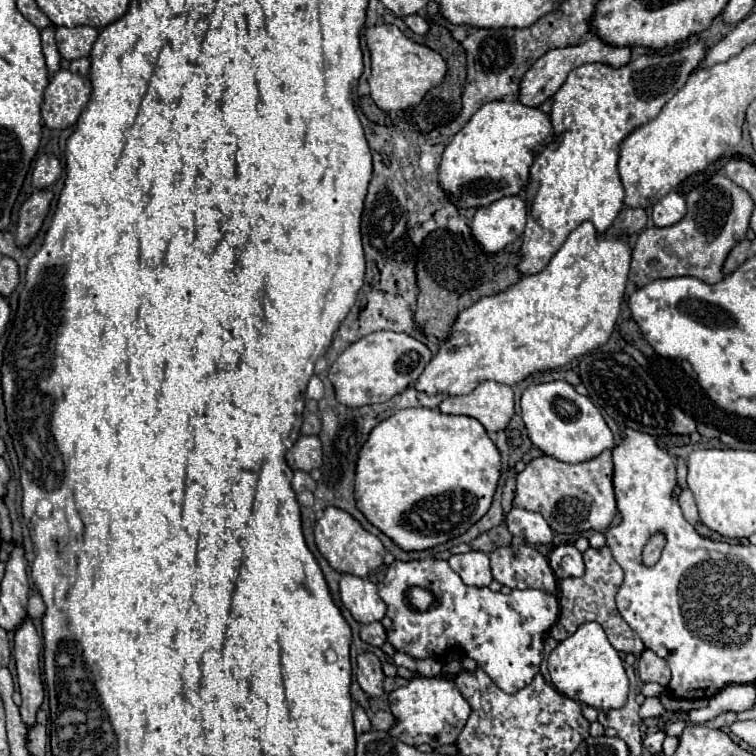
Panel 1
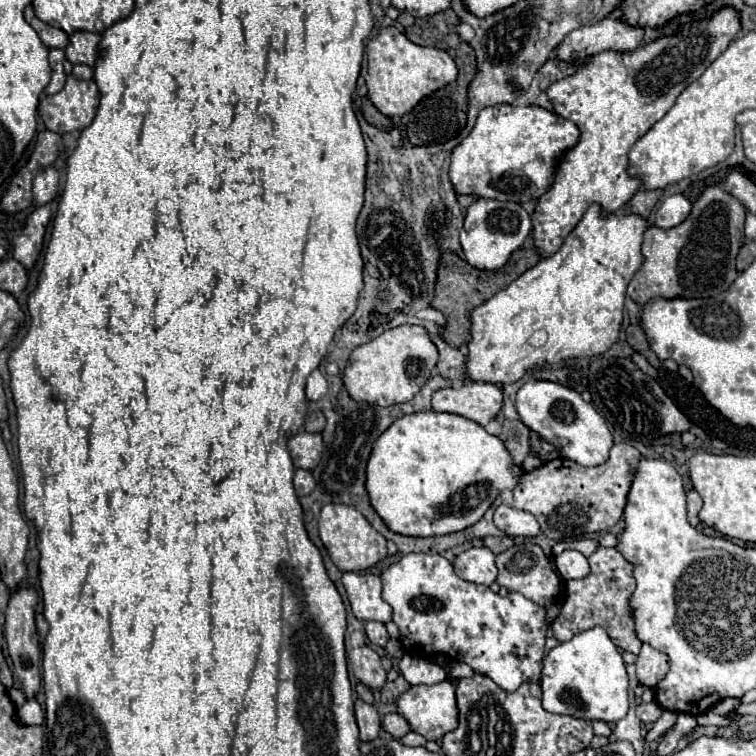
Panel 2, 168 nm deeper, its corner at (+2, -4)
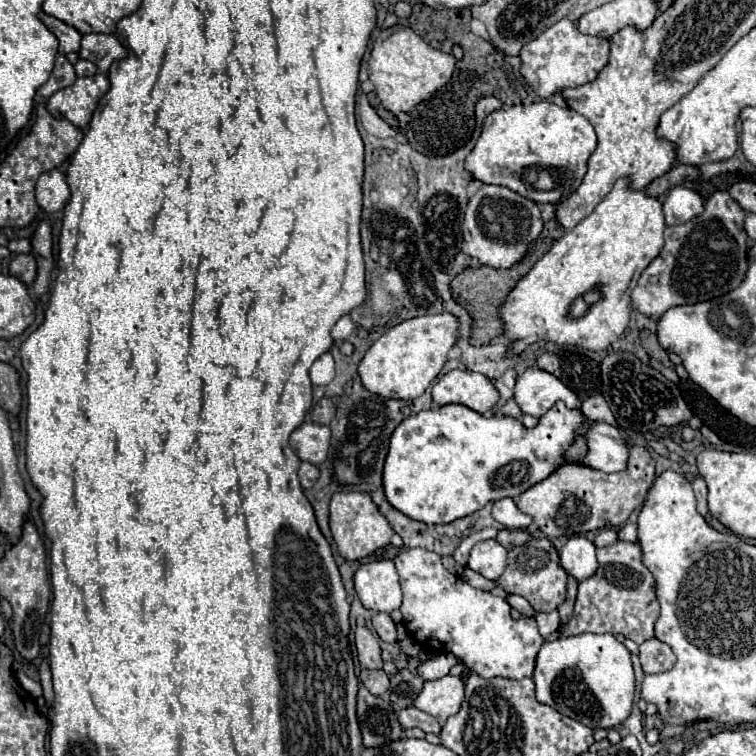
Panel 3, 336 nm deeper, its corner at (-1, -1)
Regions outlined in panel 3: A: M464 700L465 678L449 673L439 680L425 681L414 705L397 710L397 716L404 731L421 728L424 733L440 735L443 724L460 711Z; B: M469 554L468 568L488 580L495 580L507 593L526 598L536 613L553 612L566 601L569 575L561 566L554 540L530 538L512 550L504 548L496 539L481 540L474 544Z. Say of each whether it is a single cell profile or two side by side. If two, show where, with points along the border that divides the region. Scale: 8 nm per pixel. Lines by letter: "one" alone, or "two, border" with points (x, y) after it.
A: two, border (412, 705), (429, 713), (442, 725)
B: two, border (509, 550), (506, 554), (506, 565), (496, 580)

